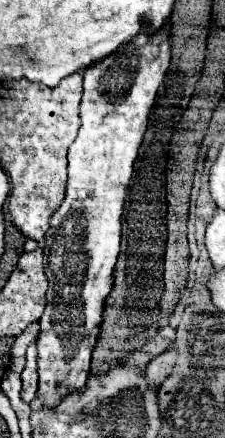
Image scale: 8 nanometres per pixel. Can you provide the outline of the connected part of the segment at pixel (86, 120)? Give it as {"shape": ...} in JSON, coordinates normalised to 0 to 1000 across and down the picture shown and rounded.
{"shape":[[[711,66],[693,71],[676,84],[640,84],[640,75],[622,75],[622,84],[604,84],[604,94],[569,94],[569,103],[542,103],[516,121],[498,121],[498,130],[471,130],[462,139],[444,139],[444,148],[409,148],[409,158],[373,162],[373,217],[356,231],[356,295],[347,295],[347,313],[329,317],[329,326],[302,340],[302,422],[293,422],[293,445],[284,459],[267,468],[267,477],[231,491],[222,505],[222,523],[204,532],[204,555],[196,555],[196,619],[204,632],[222,642],[213,669],[204,669],[204,705],[196,719],[178,724],[178,779],[169,779],[169,856],[178,856],[178,879],[169,879],[169,897],[196,906],[196,929],[240,929],[249,916],[267,916],[267,906],[284,906],[293,897],[311,897],[320,888],[364,893],[382,884],[382,865],[400,856],[400,811],[427,783],[427,769],[444,760],[444,733],[453,733],[453,701],[462,701],[462,683],[498,660],[498,628],[507,628],[507,605],[533,578],[533,500],[542,500],[542,477],[551,477],[551,454],[560,454],[560,432],[569,432],[569,413],[587,404],[587,377],[596,363],[613,354],[613,331],[631,326],[631,313],[649,304],[658,290],[658,263],[667,249],[684,240],[693,226],[693,208],[729,185],[729,171],[747,162],[756,148],[756,89],[747,89],[747,71]]]}

